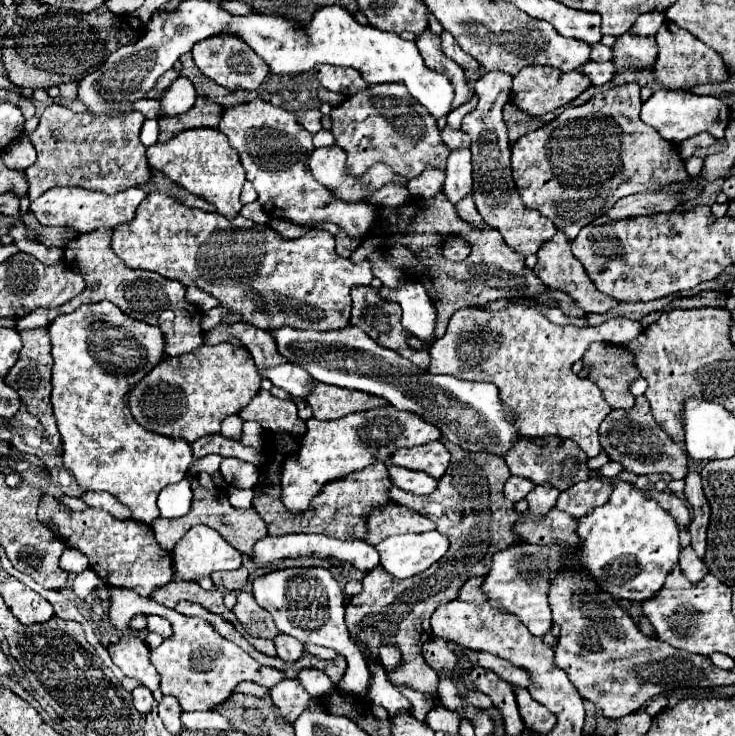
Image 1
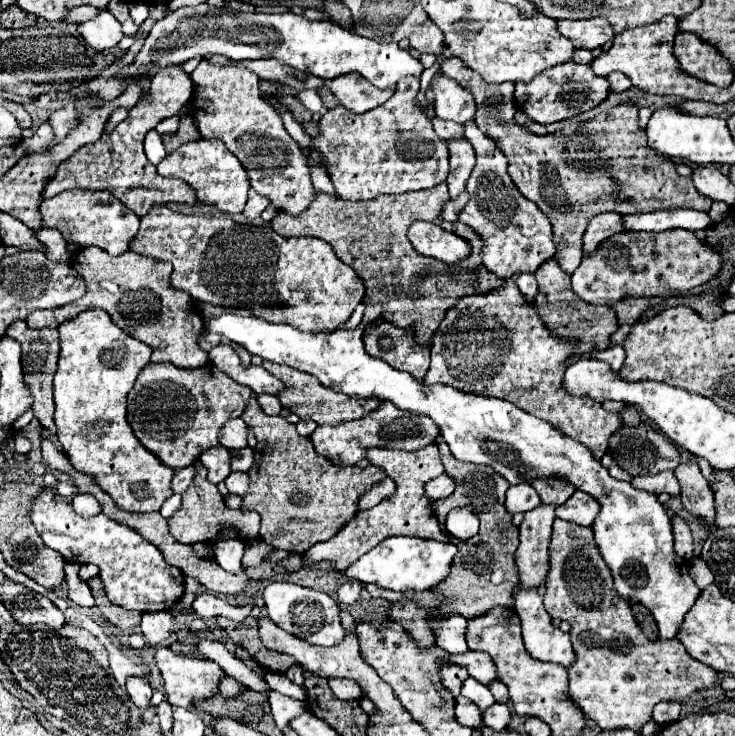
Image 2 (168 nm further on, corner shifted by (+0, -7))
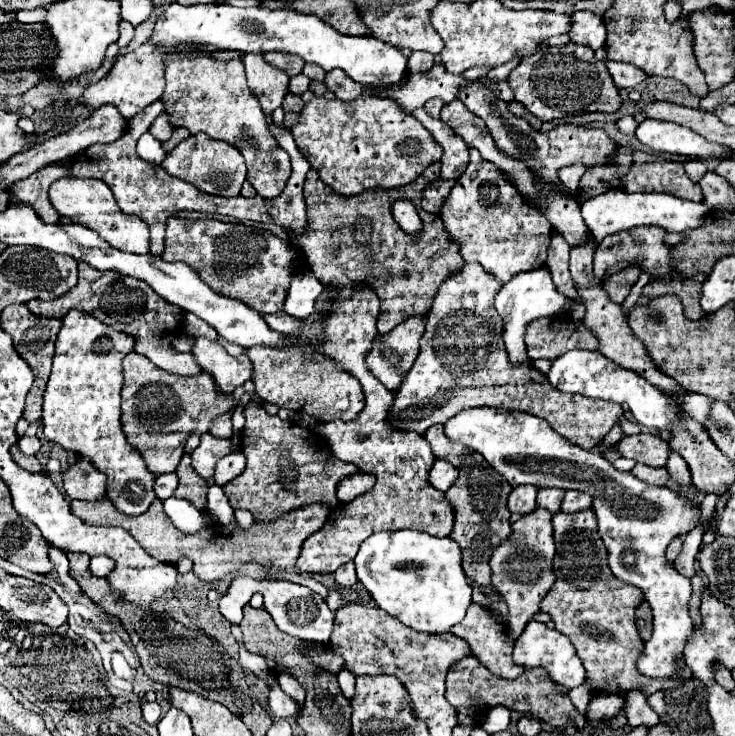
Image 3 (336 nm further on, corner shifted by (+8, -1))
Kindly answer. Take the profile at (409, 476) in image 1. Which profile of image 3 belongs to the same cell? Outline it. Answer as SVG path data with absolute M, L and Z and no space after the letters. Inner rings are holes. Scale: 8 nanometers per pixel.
M436 461L432 471L430 471L430 483L440 489L440 491L448 491L452 487L452 483L458 479L458 469L448 463L448 461Z

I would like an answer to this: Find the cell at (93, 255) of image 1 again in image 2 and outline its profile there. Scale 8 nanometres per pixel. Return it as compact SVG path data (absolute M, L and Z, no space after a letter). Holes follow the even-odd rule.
M94 245L80 249L70 263L76 273L84 277L84 297L60 309L32 311L26 317L30 329L58 327L86 309L104 309L120 329L152 347L152 361L168 361L184 369L196 369L198 365L208 363L208 353L198 345L198 337L204 331L204 321L192 297L170 285L172 267L168 263L152 261L150 257L140 257L136 253L110 255Z

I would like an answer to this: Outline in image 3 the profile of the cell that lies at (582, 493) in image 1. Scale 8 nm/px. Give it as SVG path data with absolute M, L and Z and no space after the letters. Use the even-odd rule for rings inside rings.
M566 491L564 501L562 501L562 511L576 513L580 509L588 509L590 505L592 505L592 495L582 493L582 491Z

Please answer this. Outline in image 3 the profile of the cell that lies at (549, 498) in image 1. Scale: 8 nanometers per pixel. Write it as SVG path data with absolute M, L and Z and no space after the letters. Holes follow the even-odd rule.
M536 509L532 515L522 515L514 525L512 533L506 541L502 541L490 557L492 569L492 585L498 589L502 599L510 607L510 623L508 623L508 637L512 643L522 635L528 621L540 613L540 601L550 591L556 581L552 559L556 553L554 537L552 537L552 515L544 509Z

